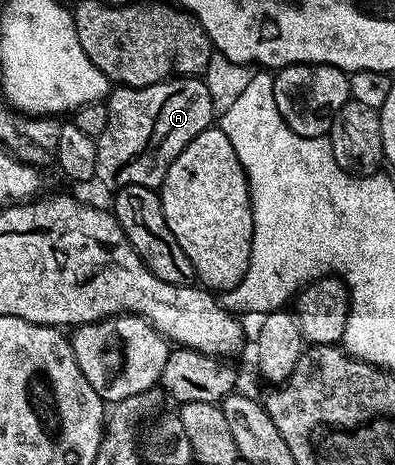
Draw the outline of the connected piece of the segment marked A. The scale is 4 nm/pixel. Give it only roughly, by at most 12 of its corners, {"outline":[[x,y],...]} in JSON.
{"outline":[[207,84],[117,86],[96,181],[160,187],[214,125]]}

